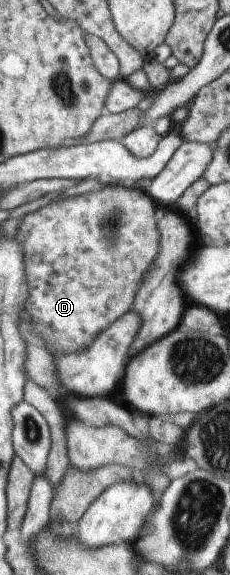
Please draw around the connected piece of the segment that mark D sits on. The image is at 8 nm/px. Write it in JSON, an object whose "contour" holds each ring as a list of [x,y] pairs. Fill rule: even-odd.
{"contour":[[[119,183],[105,184],[97,192],[49,202],[22,219],[16,237],[25,249],[25,269],[31,287],[29,319],[32,322],[28,326],[41,333],[53,357],[59,353],[81,353],[99,337],[99,333],[125,313],[130,313],[145,273],[159,253],[155,203],[141,189]]]}

